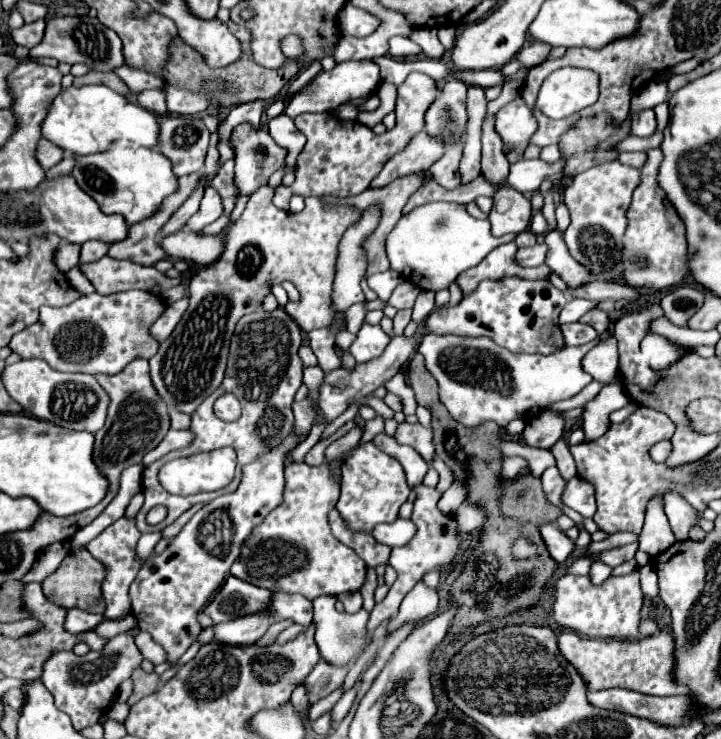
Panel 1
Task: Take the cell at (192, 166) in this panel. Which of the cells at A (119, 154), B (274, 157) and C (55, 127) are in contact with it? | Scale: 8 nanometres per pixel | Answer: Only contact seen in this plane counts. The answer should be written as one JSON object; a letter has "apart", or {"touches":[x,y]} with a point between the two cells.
{"A":{"touches":[168,159]},"B":"apart","C":{"touches":[157,135]}}

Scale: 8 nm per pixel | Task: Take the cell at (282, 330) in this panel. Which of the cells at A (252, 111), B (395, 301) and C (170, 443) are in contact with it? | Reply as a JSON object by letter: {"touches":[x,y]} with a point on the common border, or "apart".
{"A":"apart","B":"apart","C":{"touches":[173,449]}}

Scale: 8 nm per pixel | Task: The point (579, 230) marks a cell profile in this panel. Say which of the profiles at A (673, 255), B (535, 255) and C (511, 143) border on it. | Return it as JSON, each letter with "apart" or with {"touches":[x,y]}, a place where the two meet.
{"A":{"touches":[627,225]},"B":"apart","C":"apart"}

